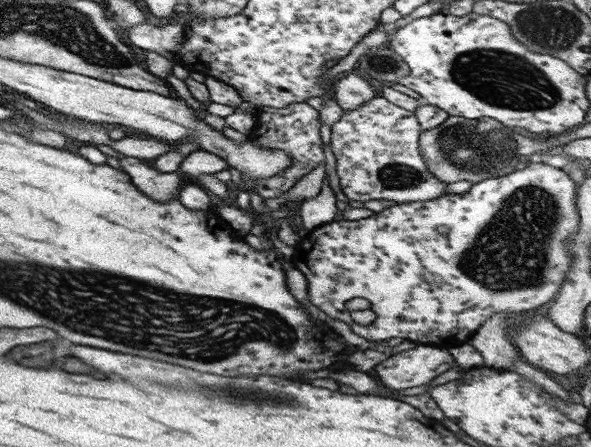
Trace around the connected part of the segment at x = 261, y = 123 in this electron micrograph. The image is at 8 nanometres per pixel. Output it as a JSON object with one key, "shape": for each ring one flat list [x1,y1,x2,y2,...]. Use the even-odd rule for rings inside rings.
{"shape":[[293,102,283,108,262,107,255,111,256,125,247,137,259,148,281,150,291,158,291,165,285,171,265,179,252,181,253,191,261,198,275,198,289,190,302,176,305,176,315,166,323,161,323,149,319,138,320,122,318,112,305,102]]}

